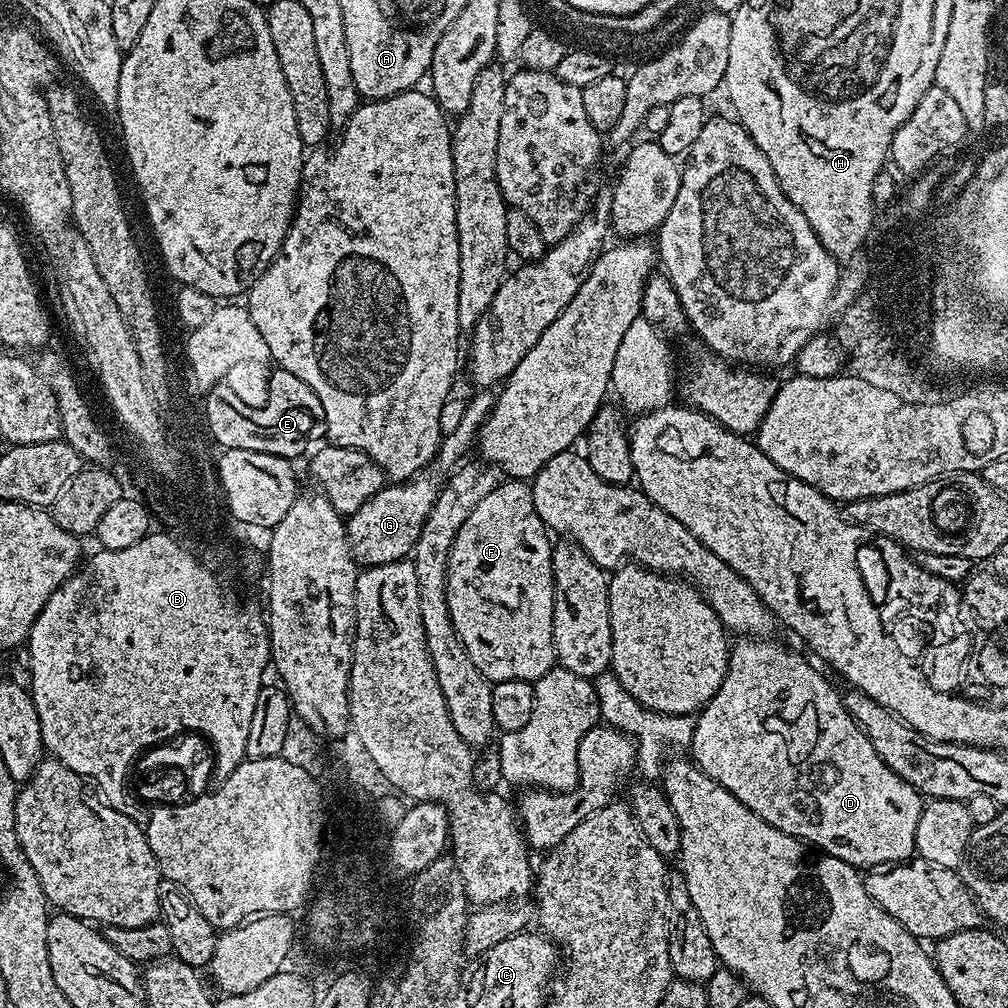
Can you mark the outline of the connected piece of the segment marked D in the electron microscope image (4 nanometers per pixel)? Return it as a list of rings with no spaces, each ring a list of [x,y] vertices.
[[[740,638],[731,645],[728,654],[728,669],[724,675],[722,686],[710,698],[703,708],[699,709],[695,717],[693,742],[690,756],[697,768],[704,771],[714,782],[726,786],[738,802],[742,802],[758,818],[762,818],[770,826],[782,830],[791,836],[797,836],[805,844],[830,854],[834,858],[842,858],[842,862],[851,864],[857,870],[876,870],[881,866],[891,866],[913,859],[916,851],[916,835],[918,834],[918,818],[922,814],[926,800],[910,782],[906,782],[874,750],[870,738],[866,738],[858,722],[846,710],[844,696],[836,693],[836,688],[807,660],[796,652],[791,652],[784,644],[775,644],[772,638]]]

